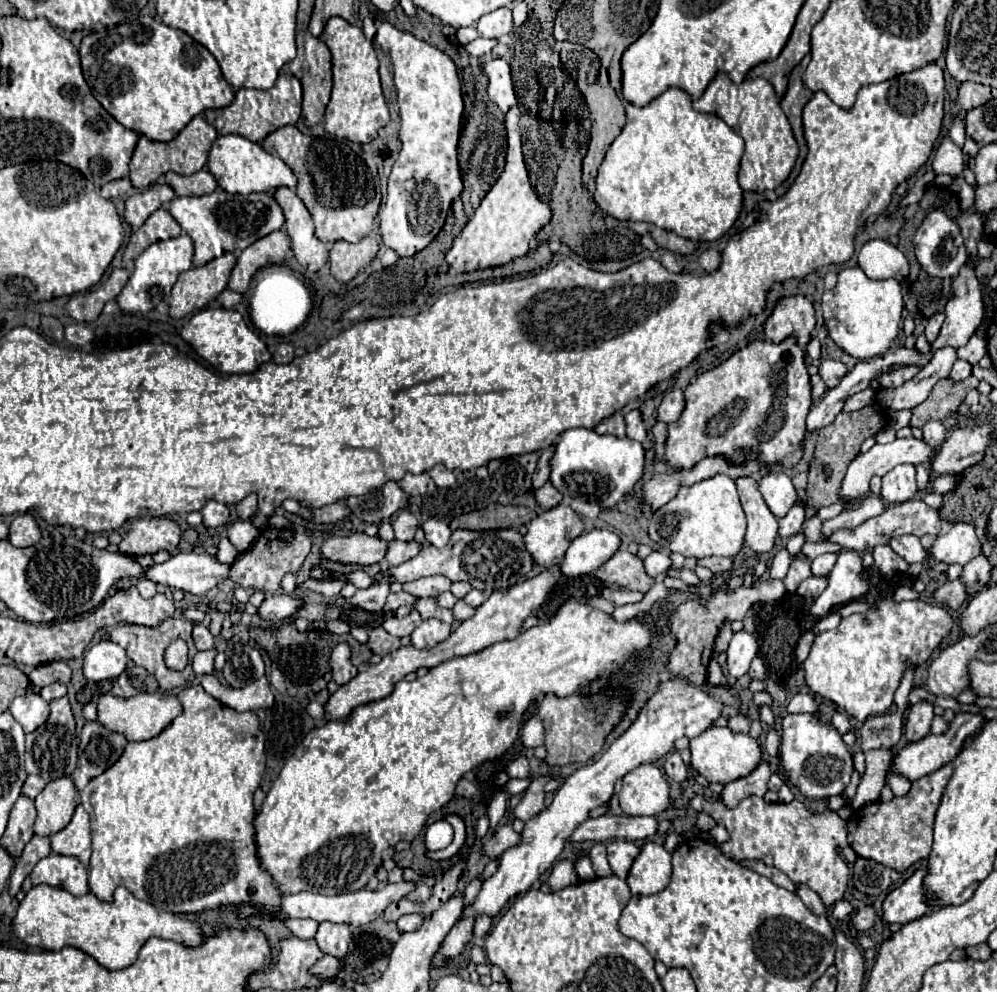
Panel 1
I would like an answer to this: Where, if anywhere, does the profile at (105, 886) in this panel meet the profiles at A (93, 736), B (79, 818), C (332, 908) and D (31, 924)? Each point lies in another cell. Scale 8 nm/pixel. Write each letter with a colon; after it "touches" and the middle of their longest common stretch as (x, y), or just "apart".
A: touches (106, 769)
B: touches (90, 831)
C: touches (280, 905)
D: touches (137, 899)

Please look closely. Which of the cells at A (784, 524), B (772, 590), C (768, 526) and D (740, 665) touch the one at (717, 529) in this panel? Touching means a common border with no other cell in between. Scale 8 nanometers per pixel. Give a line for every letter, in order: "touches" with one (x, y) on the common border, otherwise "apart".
A: apart
B: apart
C: touches (743, 510)
D: apart

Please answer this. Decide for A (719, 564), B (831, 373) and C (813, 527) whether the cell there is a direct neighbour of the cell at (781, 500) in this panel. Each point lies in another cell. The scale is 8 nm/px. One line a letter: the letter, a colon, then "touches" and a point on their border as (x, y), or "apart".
A: apart
B: apart
C: apart

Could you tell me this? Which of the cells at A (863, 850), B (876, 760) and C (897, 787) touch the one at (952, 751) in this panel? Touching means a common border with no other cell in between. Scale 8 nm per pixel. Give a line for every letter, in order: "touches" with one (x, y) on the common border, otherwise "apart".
A: touches (931, 772)
B: touches (891, 763)
C: touches (902, 776)

